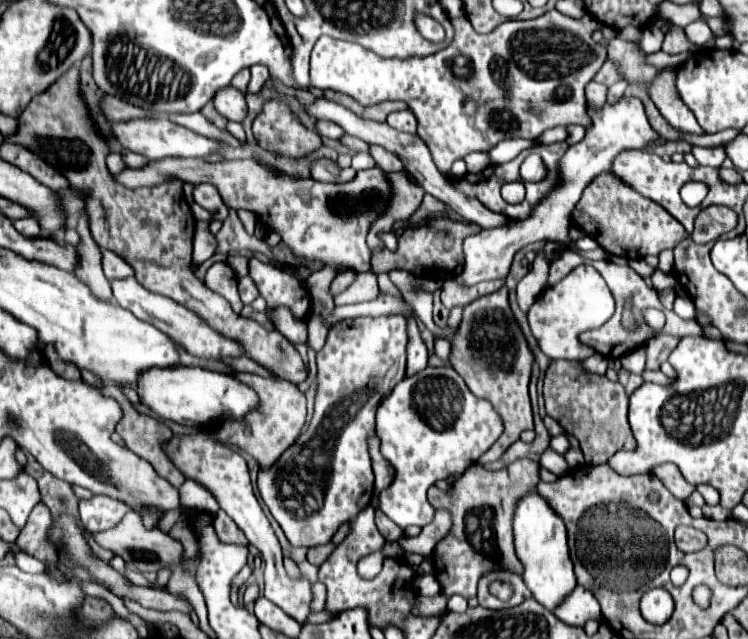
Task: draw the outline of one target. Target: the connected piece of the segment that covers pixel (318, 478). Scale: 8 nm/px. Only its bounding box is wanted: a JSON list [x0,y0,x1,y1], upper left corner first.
[257,315,407,547]

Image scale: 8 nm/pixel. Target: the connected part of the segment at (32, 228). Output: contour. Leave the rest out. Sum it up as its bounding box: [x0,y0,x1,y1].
[13,217,41,237]

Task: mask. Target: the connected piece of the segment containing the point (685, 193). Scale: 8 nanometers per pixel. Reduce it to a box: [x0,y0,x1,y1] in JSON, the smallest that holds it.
[680,182,708,207]

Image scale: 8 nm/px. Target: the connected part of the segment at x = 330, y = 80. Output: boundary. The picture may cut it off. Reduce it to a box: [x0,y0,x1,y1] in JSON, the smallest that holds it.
[311,9,607,173]

